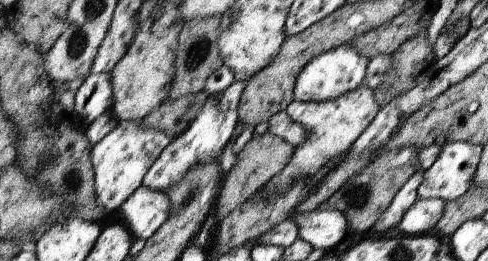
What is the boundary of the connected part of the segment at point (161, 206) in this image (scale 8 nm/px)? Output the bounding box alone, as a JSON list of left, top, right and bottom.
[118,186,171,240]

